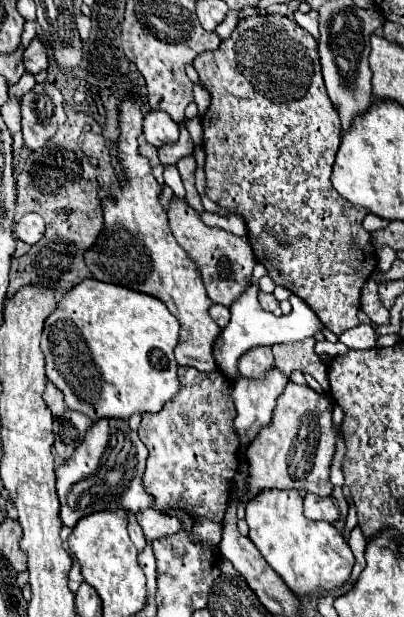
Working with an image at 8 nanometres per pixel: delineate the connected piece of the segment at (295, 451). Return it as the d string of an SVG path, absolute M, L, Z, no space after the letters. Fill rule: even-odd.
M288 382L284 394L276 400L272 422L264 426L246 450L248 478L246 494L240 502L254 500L262 490L306 490L318 496L332 496L330 466L336 452L338 428L332 422L332 404L324 394L308 386Z

